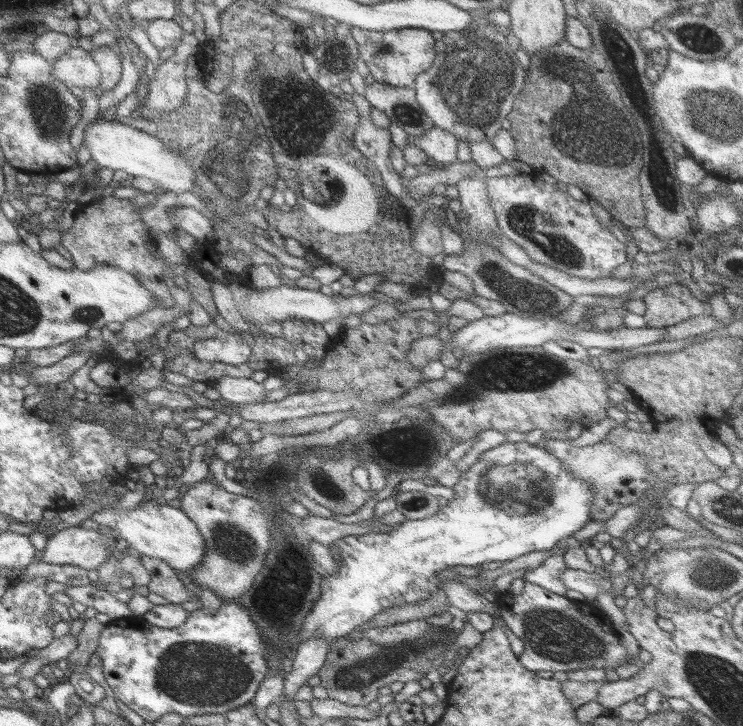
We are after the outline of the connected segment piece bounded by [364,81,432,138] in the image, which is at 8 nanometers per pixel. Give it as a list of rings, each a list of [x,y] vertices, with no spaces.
[[[374,81],[365,86],[364,96],[374,112],[382,112],[390,122],[412,137],[420,137],[424,135],[424,130],[432,127],[428,116],[416,102],[413,87],[396,88]]]

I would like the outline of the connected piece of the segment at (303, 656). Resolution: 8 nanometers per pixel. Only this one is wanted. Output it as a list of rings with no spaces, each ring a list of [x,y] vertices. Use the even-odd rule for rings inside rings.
[[[310,638],[308,642],[299,644],[292,668],[284,677],[284,691],[280,697],[294,695],[301,687],[307,685],[313,675],[318,674],[330,651],[330,642],[327,638]]]

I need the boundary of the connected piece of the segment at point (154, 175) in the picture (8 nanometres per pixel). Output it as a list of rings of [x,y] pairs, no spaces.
[[[106,119],[92,122],[85,131],[83,143],[98,169],[121,170],[127,172],[130,179],[147,178],[154,184],[158,192],[169,192],[176,195],[183,192],[194,192],[197,180],[192,165],[186,159],[178,157],[170,149],[164,147],[158,138],[120,121],[109,122]]]

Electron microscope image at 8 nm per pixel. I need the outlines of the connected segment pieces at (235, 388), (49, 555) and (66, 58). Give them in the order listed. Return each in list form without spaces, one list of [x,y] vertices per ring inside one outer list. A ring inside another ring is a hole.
[[[223,376],[211,383],[221,396],[221,401],[232,404],[256,404],[266,402],[266,390],[262,383],[250,378]]]
[[[83,526],[61,528],[45,539],[43,551],[42,562],[69,564],[87,571],[97,569],[110,554],[105,537]]]
[[[71,46],[52,62],[51,73],[67,87],[94,88],[99,85],[101,70],[90,51]]]

